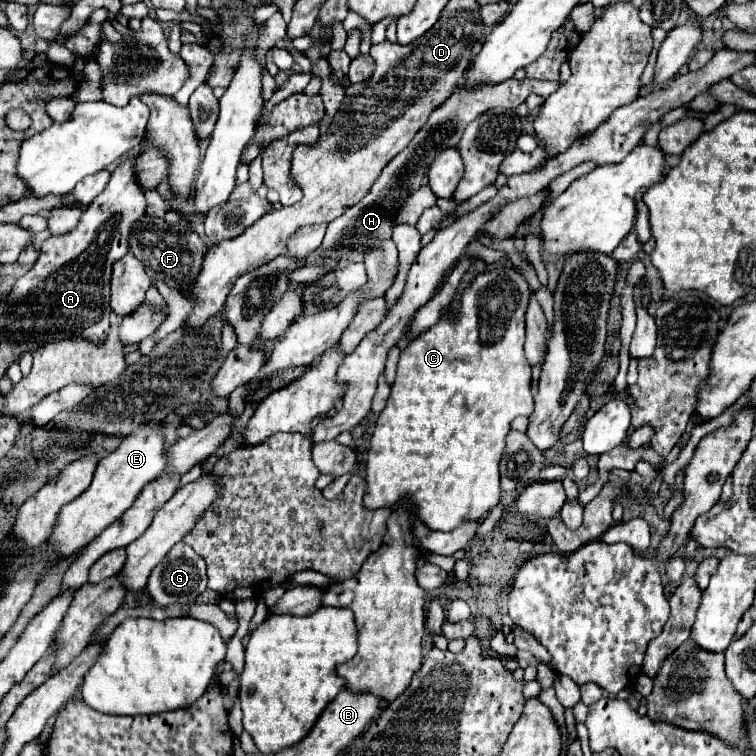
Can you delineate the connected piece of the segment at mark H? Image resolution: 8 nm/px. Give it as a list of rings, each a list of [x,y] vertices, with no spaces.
[[[509,79],[509,81],[501,81],[497,85],[477,85],[473,89],[457,89],[443,105],[439,105],[431,113],[429,121],[417,131],[417,135],[411,139],[411,143],[399,155],[395,155],[391,159],[391,163],[383,169],[381,177],[371,187],[371,191],[357,205],[349,207],[341,217],[337,217],[335,221],[329,223],[327,235],[325,235],[321,247],[317,251],[309,253],[307,265],[317,265],[319,259],[323,261],[325,257],[337,259],[339,265],[363,261],[365,253],[369,251],[367,245],[375,245],[375,243],[383,243],[383,241],[391,239],[391,233],[395,227],[393,217],[399,211],[399,207],[409,199],[409,195],[413,195],[421,187],[423,179],[427,177],[427,169],[435,161],[437,153],[441,149],[449,149],[449,147],[459,145],[461,135],[471,121],[475,121],[481,113],[495,109],[495,107],[515,109],[531,93],[541,95],[541,97],[549,97],[557,89],[559,89],[559,83],[537,81],[537,79],[523,79],[523,81]]]

